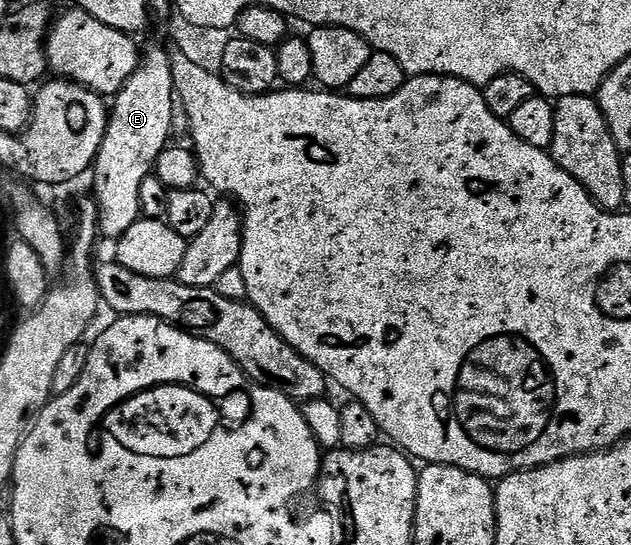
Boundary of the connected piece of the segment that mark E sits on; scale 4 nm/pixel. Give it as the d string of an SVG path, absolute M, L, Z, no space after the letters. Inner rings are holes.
M152 49L149 53L145 52L143 54L141 63L134 71L134 75L132 75L126 84L124 84L119 93L115 94L113 101L116 102L111 102L108 130L102 139L102 147L98 151L98 155L94 162L94 174L96 173L96 194L94 194L94 199L98 204L98 212L100 214L100 231L105 238L108 236L112 237L111 239L118 239L123 233L130 231L130 227L134 227L136 221L141 220L142 214L140 211L140 204L138 203L138 187L142 187L142 179L153 176L158 155L162 150L168 148L170 144L170 138L168 138L168 136L172 133L172 108L177 108L178 105L177 98L174 96L174 90L177 88L177 85L178 77L174 72L174 65L172 69L172 61L168 58L167 51L164 49Z

